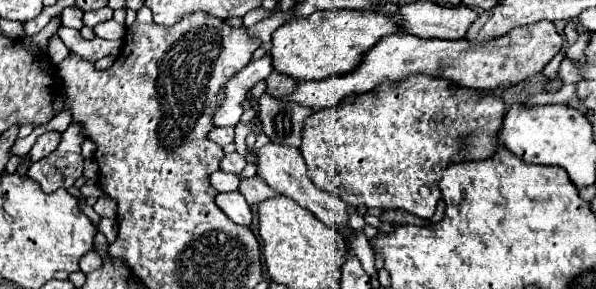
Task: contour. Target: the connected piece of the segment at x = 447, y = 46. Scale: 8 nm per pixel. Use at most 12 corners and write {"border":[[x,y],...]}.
{"border":[[554,22],[506,35],[386,35],[360,65],[300,81],[282,101],[314,111],[412,73],[470,89],[536,77],[560,51]]}

